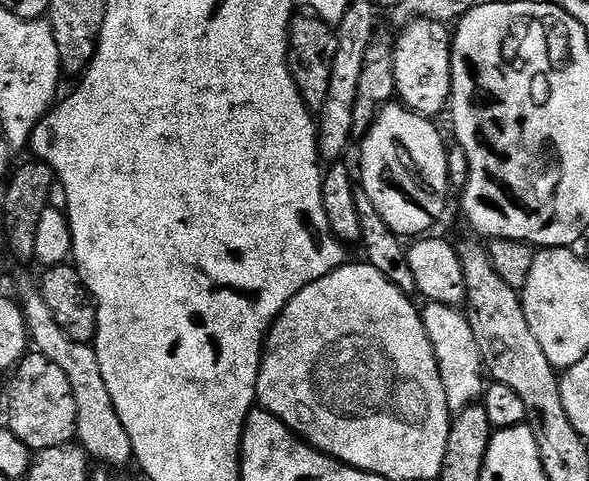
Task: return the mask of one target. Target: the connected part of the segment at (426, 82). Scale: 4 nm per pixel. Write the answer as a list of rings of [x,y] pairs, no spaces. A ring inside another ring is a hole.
[[[419,19],[401,30],[394,46],[394,74],[397,100],[413,113],[431,119],[447,108],[452,87],[452,33],[443,22]]]

